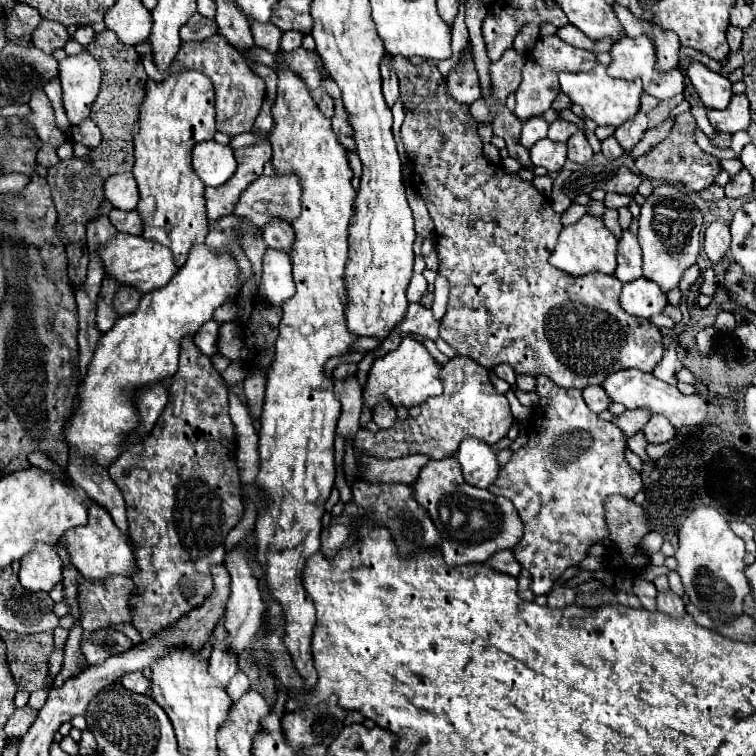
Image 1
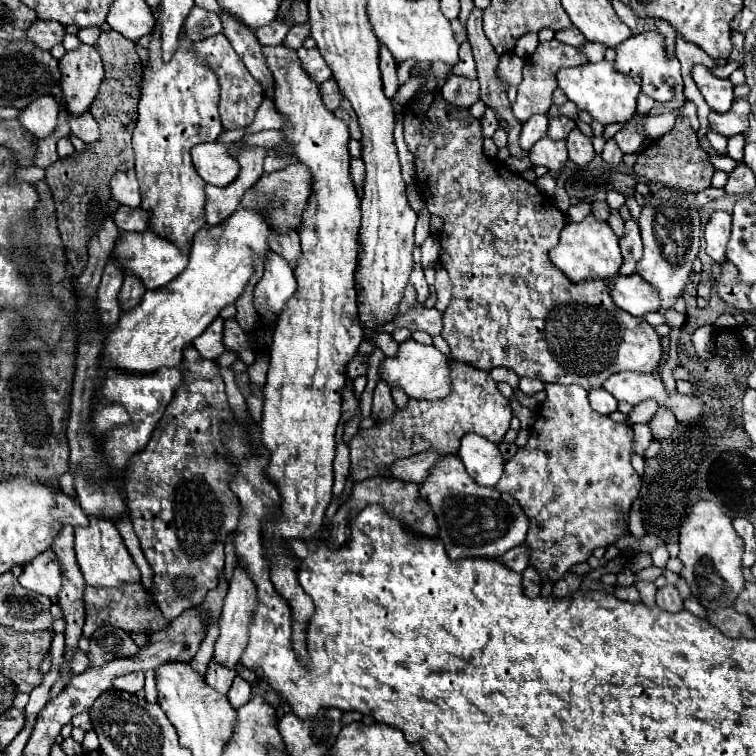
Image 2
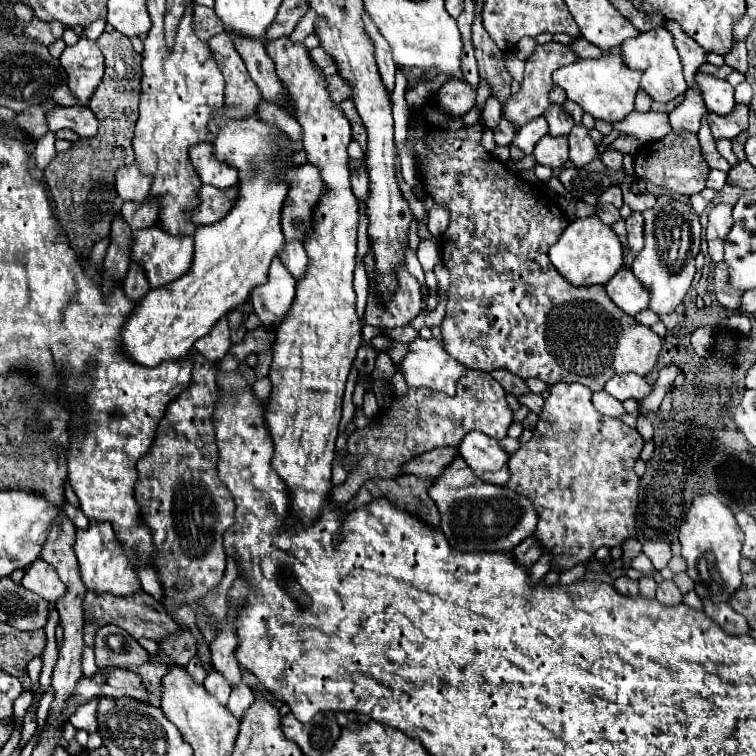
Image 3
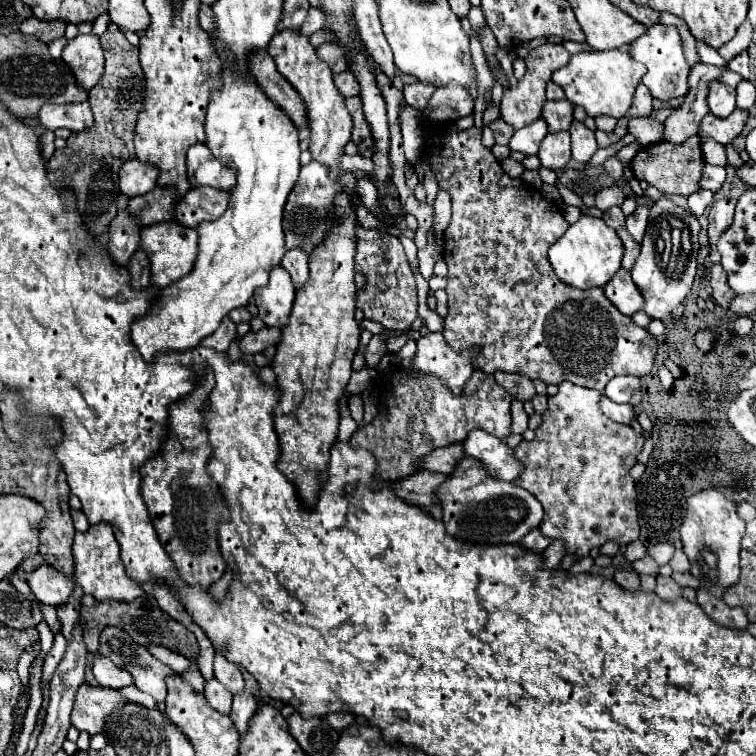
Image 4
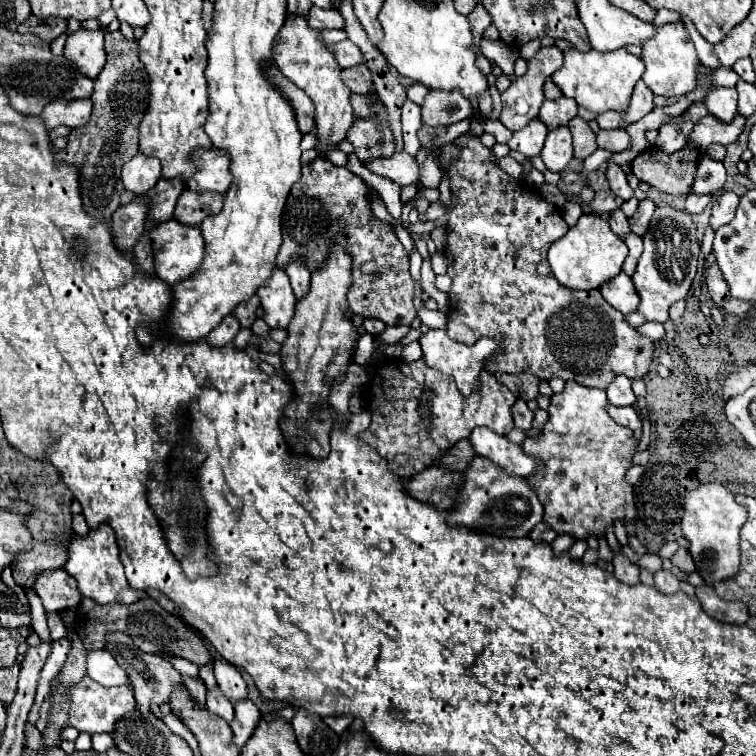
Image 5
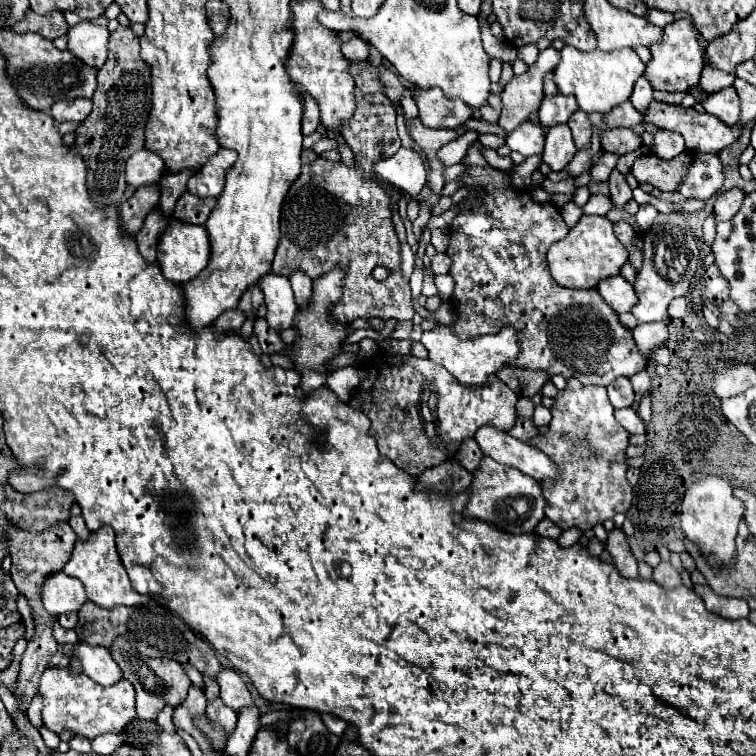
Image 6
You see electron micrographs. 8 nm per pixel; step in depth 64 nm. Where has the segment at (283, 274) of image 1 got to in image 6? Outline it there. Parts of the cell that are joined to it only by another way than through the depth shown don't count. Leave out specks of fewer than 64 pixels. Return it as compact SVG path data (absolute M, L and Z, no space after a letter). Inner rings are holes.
M270 272L260 280L260 290L264 294L264 302L268 310L266 312L268 326L274 328L276 332L290 328L298 310L290 288L290 280L284 278L282 274Z

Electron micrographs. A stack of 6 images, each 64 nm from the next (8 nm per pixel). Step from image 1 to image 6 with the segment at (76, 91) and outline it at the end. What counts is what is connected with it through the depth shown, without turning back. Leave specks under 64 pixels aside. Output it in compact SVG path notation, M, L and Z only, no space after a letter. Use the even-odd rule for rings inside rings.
M80 22L76 28L68 30L68 52L82 60L86 66L102 68L106 62L106 46L108 46L108 28L94 26L90 22Z

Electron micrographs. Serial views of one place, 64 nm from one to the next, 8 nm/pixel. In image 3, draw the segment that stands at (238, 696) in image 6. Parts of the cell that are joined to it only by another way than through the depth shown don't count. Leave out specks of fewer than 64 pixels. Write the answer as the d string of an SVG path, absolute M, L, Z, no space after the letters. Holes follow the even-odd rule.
M224 624L224 630L220 632L220 636L210 644L210 652L212 652L212 666L218 672L222 672L230 684L236 684L242 680L240 666L234 656L236 648L238 648L236 630L232 628L232 624Z

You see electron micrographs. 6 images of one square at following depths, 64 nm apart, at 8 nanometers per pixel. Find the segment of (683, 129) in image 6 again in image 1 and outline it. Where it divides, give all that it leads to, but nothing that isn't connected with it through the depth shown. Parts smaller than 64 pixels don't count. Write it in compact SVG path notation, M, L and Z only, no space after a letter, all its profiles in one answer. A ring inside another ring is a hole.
M734 94L726 110L708 110L708 120L718 132L738 132L748 130L750 110L746 94Z

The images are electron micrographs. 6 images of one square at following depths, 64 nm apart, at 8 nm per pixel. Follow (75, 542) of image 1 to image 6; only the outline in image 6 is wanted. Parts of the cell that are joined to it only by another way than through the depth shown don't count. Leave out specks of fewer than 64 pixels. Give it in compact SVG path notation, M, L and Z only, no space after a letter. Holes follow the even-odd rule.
M102 526L100 530L92 532L88 540L76 540L72 558L64 566L64 572L68 576L78 578L84 584L84 590L86 590L88 600L92 600L94 604L98 604L102 608L136 606L136 604L144 604L144 602L150 600L148 596L142 596L136 590L132 590L130 580L128 580L128 574L126 574L124 566L120 562L120 556L116 552L114 530L110 526Z

